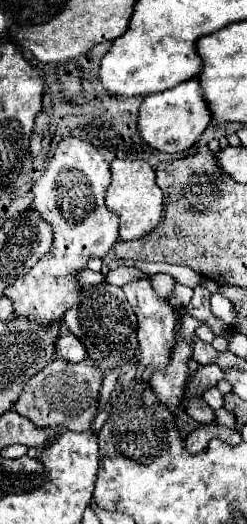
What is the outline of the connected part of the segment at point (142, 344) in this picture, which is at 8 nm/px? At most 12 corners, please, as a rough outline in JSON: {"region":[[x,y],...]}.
{"region":[[147,278],[123,286],[145,368],[163,368],[177,314]]}

